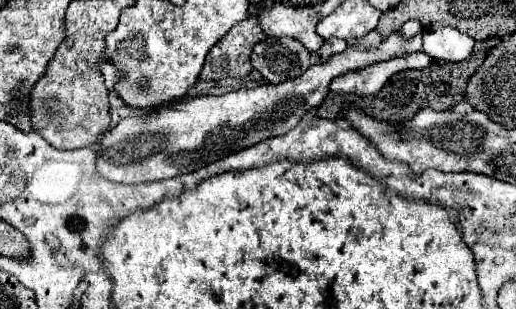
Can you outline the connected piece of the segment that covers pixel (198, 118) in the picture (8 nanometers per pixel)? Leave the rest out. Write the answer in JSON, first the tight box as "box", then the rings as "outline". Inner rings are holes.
{"box":[96,31,422,183],"outline":[[[396,31],[388,39],[384,39],[378,49],[348,47],[344,53],[332,55],[326,63],[312,65],[312,69],[308,69],[294,81],[240,89],[222,97],[194,97],[158,107],[156,111],[142,117],[122,119],[98,141],[96,171],[104,179],[112,179],[116,183],[148,183],[192,173],[248,145],[256,145],[268,137],[288,133],[294,125],[298,125],[304,113],[322,103],[334,77],[364,69],[376,61],[386,61],[390,57],[420,51],[420,47],[422,35],[406,41]]]}

